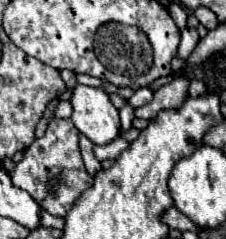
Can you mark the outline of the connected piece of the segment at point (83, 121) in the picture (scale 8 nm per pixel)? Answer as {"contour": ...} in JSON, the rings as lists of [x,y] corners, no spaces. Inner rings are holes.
{"contour":[[[77,84],[73,90],[73,124],[93,144],[109,144],[121,132],[119,110],[111,104],[107,92]]]}

